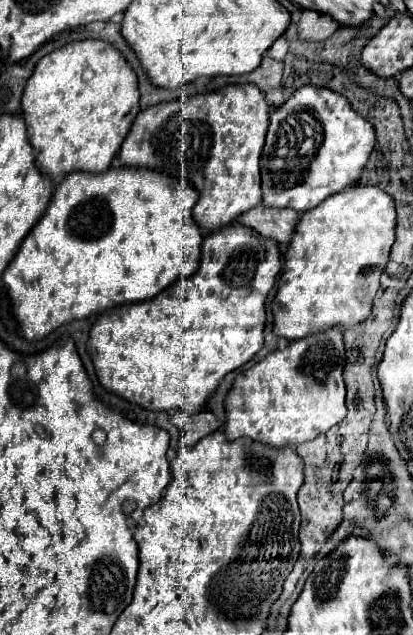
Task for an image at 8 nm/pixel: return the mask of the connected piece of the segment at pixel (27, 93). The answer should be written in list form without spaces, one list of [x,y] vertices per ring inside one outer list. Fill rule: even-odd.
[[[101,39],[73,41],[45,55],[35,65],[21,99],[37,165],[51,179],[71,171],[105,171],[139,111],[137,73],[119,49]]]

